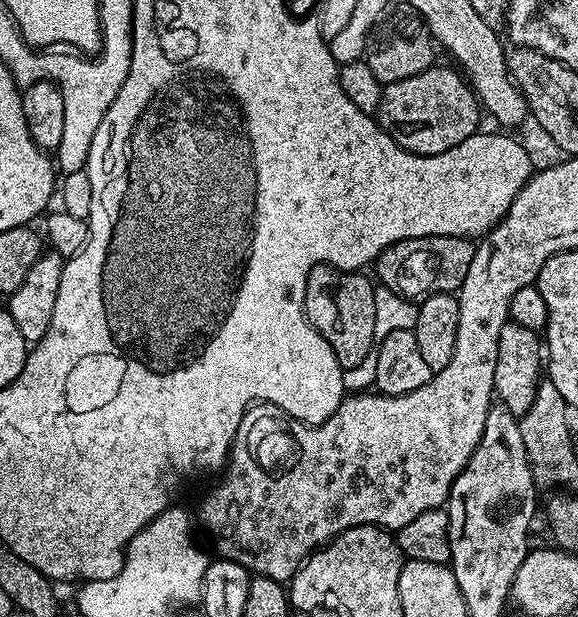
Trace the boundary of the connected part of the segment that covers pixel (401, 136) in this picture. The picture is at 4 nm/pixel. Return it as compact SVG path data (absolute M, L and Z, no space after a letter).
M436 63L417 75L409 75L409 79L397 79L397 83L383 86L377 114L378 123L405 151L426 157L437 155L465 143L465 139L480 132L481 106L479 98L476 97L474 89L467 84L464 74L458 68L450 68L446 69L442 63Z

